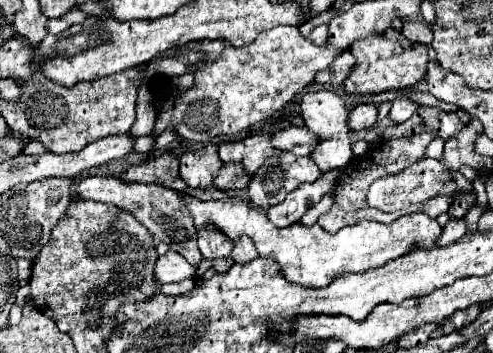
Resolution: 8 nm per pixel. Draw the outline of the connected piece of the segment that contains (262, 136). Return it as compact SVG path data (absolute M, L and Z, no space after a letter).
M257 133L245 139L245 153L243 153L243 165L249 173L255 173L255 169L261 167L261 163L265 163L267 157L271 155L279 155L281 151L277 151L271 145L271 135L269 133Z

